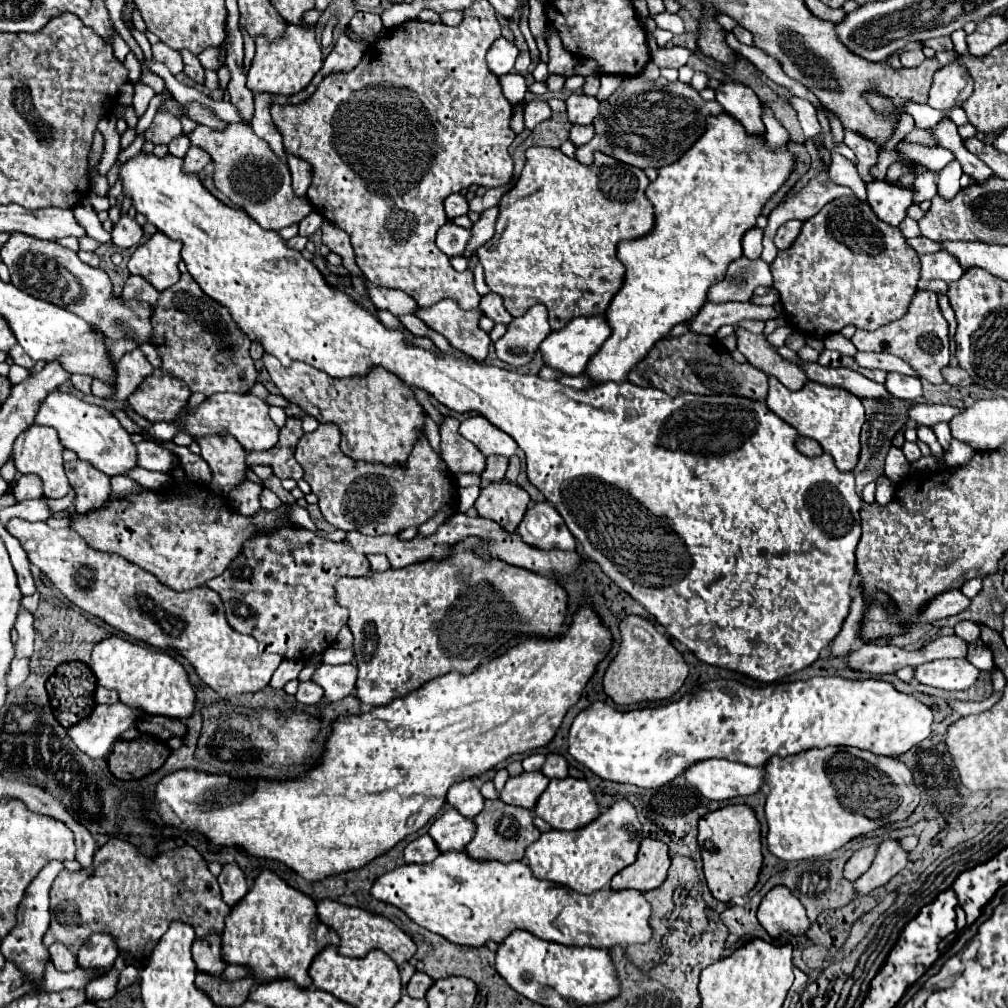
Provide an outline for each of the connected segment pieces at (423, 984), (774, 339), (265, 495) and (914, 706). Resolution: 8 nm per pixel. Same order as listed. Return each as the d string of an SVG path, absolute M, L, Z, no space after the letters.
M416 971L416 973L412 975L412 979L408 981L408 985L406 985L406 993L408 993L410 997L422 999L422 997L428 993L428 989L430 989L432 983L434 983L434 981L432 981L428 975Z
M782 325L782 327L778 327L772 335L770 335L770 343L774 345L774 347L782 347L784 345L784 341L786 341L786 337L792 333L792 327L790 325Z
M264 489L264 491L262 491L260 501L262 501L262 509L264 509L264 511L276 511L276 509L282 505L282 501L280 501L270 489Z
M812 677L808 681L772 683L764 687L748 687L736 681L710 681L700 691L684 695L678 703L658 709L616 711L606 703L592 703L572 723L568 735L568 753L592 773L606 781L632 783L642 789L658 789L686 771L686 767L704 759L728 759L762 767L774 755L788 757L812 747L858 747L874 755L898 757L932 733L932 709L912 695L896 691L890 683L878 679L850 681L842 677Z

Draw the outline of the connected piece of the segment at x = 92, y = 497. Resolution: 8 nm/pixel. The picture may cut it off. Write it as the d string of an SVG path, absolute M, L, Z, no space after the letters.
M80 459L66 461L64 469L76 493L74 509L78 513L86 515L94 509L100 509L106 503L110 493L110 479L106 479L106 475L102 475L100 471L94 471L94 467L90 467L88 463L82 463Z

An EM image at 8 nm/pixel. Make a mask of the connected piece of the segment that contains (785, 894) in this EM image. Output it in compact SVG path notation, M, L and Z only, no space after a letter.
M774 887L764 897L758 909L758 921L772 939L778 939L782 933L804 935L812 925L802 903L786 887Z

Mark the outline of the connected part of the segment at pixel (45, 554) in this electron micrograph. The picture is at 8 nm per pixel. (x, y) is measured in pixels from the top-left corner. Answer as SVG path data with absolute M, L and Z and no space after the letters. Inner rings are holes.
M10 519L6 529L22 543L28 561L36 565L70 603L134 639L156 649L180 653L196 669L198 677L224 699L260 691L270 683L272 673L282 661L280 655L260 653L254 637L234 631L226 623L220 597L208 587L196 587L186 593L166 589L166 585L158 583L158 579L124 557L94 551L72 529L52 529L46 523L30 523L24 519ZM80 567L86 567L88 573L80 575Z

